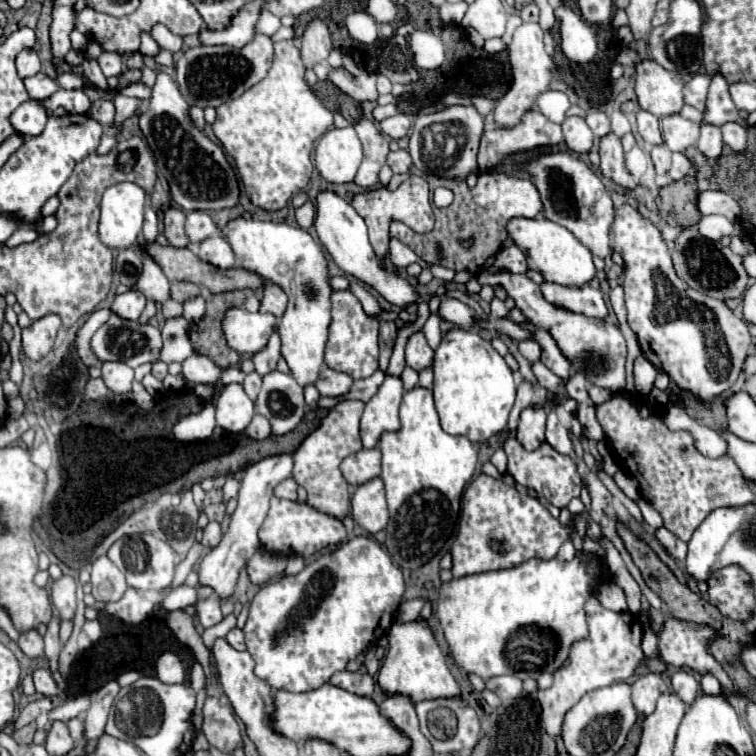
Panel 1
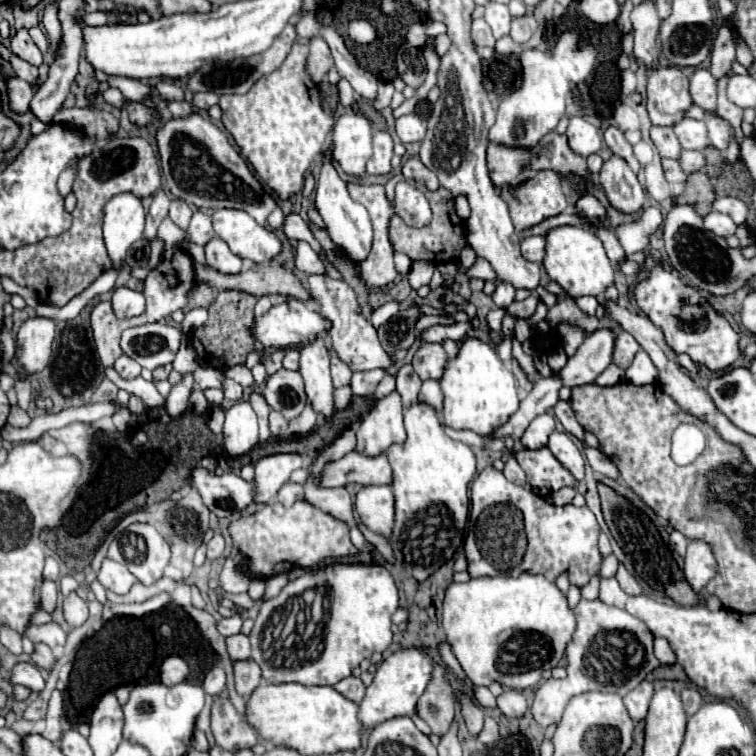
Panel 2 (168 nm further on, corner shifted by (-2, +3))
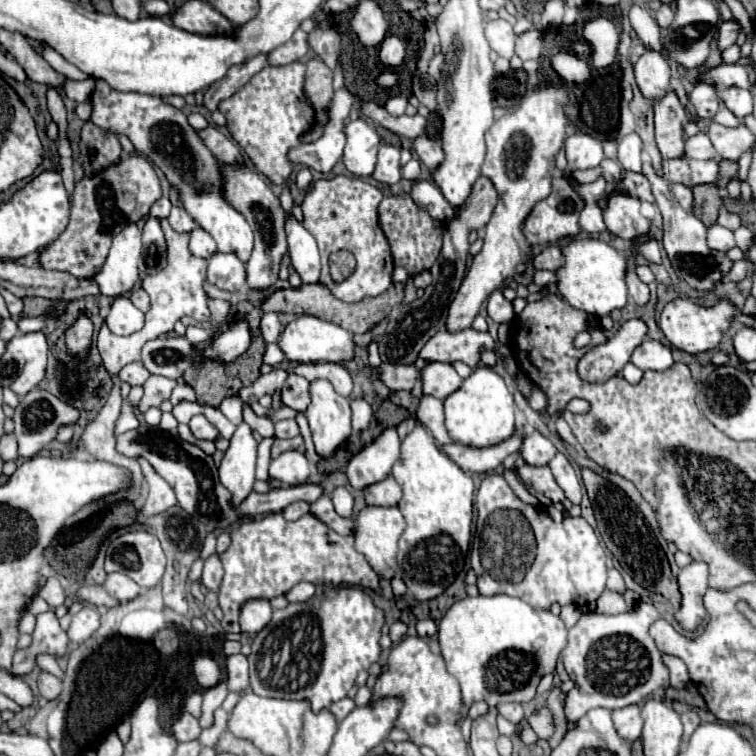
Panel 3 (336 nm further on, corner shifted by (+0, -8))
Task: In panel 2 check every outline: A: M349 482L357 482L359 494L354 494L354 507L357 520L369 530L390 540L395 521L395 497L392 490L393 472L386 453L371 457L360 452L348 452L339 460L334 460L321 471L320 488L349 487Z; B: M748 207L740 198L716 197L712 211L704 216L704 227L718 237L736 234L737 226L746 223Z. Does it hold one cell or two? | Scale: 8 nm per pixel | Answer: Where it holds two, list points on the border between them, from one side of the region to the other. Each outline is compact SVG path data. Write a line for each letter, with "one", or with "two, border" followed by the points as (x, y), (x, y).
A: two, border (391, 485), (371, 484), (358, 486)
B: two, border (712, 211), (716, 210), (725, 213), (738, 224)

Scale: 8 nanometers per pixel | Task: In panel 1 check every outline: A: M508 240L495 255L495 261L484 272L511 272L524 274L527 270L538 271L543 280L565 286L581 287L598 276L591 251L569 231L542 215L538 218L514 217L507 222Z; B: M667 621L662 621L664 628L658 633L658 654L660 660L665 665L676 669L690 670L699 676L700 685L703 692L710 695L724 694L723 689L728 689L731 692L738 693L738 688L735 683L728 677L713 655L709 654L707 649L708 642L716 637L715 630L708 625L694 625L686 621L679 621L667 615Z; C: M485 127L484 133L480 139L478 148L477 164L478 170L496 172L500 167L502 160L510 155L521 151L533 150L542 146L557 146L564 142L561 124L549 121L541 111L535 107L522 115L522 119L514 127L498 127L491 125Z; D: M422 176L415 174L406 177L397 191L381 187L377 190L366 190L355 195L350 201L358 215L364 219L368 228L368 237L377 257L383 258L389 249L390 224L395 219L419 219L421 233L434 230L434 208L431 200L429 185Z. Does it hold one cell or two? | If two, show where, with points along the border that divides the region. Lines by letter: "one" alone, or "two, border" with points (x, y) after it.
A: two, border (508, 240), (525, 256), (525, 263), (528, 269)
B: two, border (699, 676), (708, 671), (724, 688)
C: one
D: one

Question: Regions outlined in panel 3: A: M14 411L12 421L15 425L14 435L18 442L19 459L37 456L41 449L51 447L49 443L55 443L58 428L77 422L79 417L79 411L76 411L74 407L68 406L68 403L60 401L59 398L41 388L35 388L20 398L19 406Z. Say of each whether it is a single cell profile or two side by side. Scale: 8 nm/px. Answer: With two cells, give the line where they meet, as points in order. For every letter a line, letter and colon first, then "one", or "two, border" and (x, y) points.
A: one

